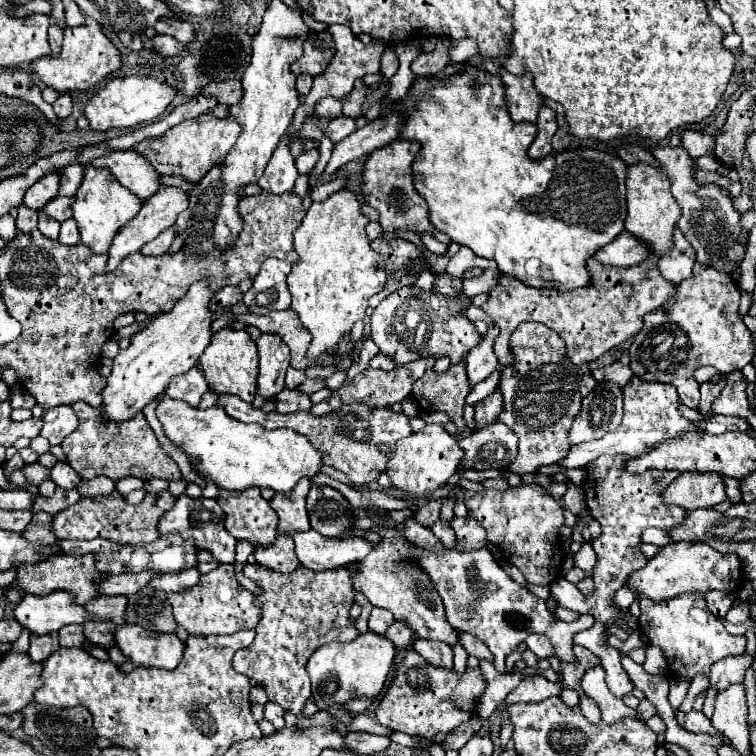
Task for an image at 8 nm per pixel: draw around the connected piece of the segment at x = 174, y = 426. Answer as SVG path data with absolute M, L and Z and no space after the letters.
M163 398L157 406L157 418L163 424L165 436L187 454L189 464L195 468L199 476L205 480L217 484L223 490L243 490L249 486L259 486L259 488L273 488L277 492L287 492L293 490L293 486L299 482L301 476L313 478L319 472L321 466L321 454L317 448L311 446L311 442L293 432L293 430L265 430L259 424L245 424L235 418L231 418L221 406L211 406L209 410L199 410L193 406L187 406L183 400L171 400Z

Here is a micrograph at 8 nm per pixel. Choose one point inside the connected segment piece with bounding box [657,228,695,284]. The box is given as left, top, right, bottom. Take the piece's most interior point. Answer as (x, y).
(677, 265)

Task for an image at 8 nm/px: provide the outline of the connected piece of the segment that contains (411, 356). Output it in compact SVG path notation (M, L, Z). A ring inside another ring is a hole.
M409 286L387 296L373 310L371 338L385 356L393 358L395 368L399 368L425 356L449 356L451 364L459 364L469 348L477 346L479 338L483 336L477 332L475 322L471 322L465 314L459 314L459 318L451 318L451 314L447 314L447 298L439 298L435 292L423 292L415 286Z

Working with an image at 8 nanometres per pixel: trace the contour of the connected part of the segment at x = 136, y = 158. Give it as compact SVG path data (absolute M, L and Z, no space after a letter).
M113 150L91 162L93 166L109 168L121 186L131 190L143 202L161 188L161 176L135 150Z

